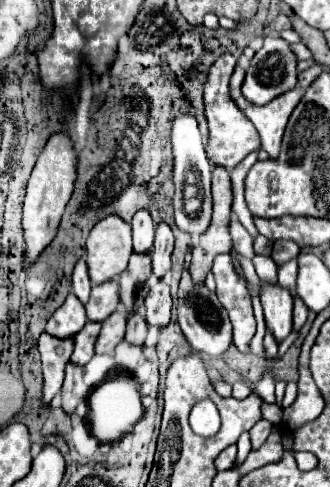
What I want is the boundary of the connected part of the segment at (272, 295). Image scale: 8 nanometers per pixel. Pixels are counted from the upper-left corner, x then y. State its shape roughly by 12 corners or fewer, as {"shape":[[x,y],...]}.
{"shape":[[264,284],[264,320],[278,344],[292,332],[292,294]]}

